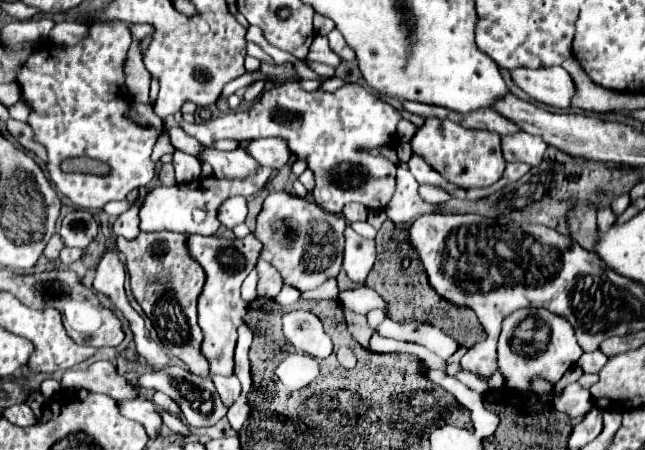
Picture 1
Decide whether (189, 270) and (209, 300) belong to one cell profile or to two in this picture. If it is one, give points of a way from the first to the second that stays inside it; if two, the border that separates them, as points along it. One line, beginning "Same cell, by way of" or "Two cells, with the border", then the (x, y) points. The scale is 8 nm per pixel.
Two cells, with the border (189, 234), (187, 248), (191, 256), (202, 266), (205, 273), (205, 285), (197, 304), (198, 323), (202, 328), (204, 336), (202, 343), (203, 355)

